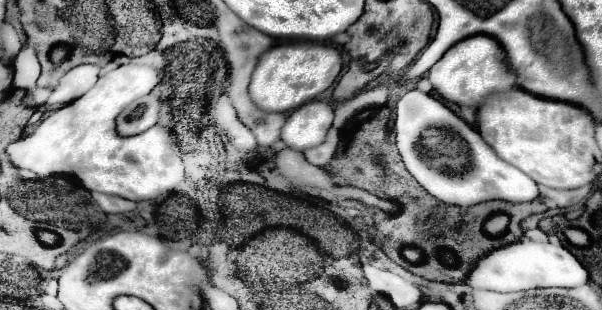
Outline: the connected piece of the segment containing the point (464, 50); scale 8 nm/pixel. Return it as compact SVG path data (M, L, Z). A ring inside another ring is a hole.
M477 34L453 44L441 60L429 70L429 82L445 98L461 106L481 106L493 92L507 92L515 84L515 76L505 64L505 52L497 40Z

